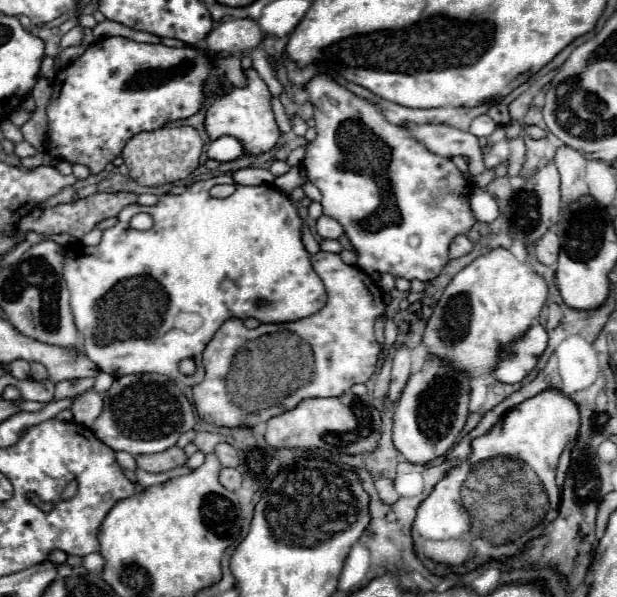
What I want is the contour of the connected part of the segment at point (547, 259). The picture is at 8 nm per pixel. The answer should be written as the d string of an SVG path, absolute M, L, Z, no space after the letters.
M553 231L545 233L545 237L541 237L541 241L537 241L535 247L537 247L537 259L543 265L553 267L557 263L557 257L559 257L559 237Z

